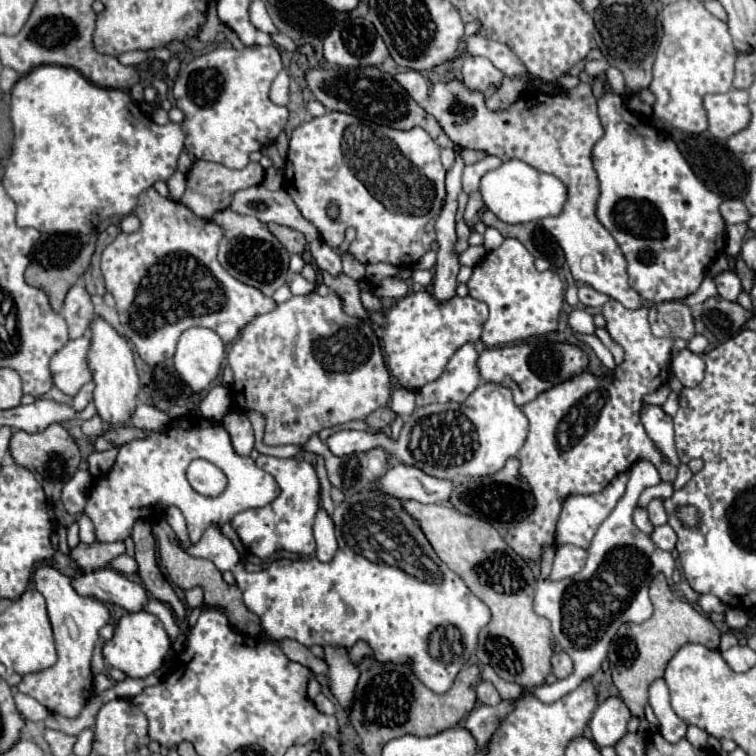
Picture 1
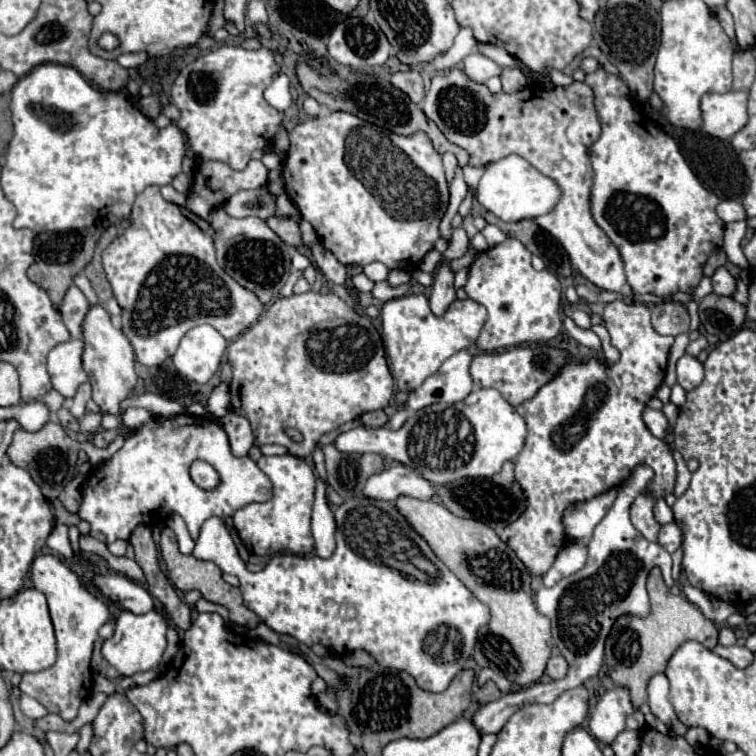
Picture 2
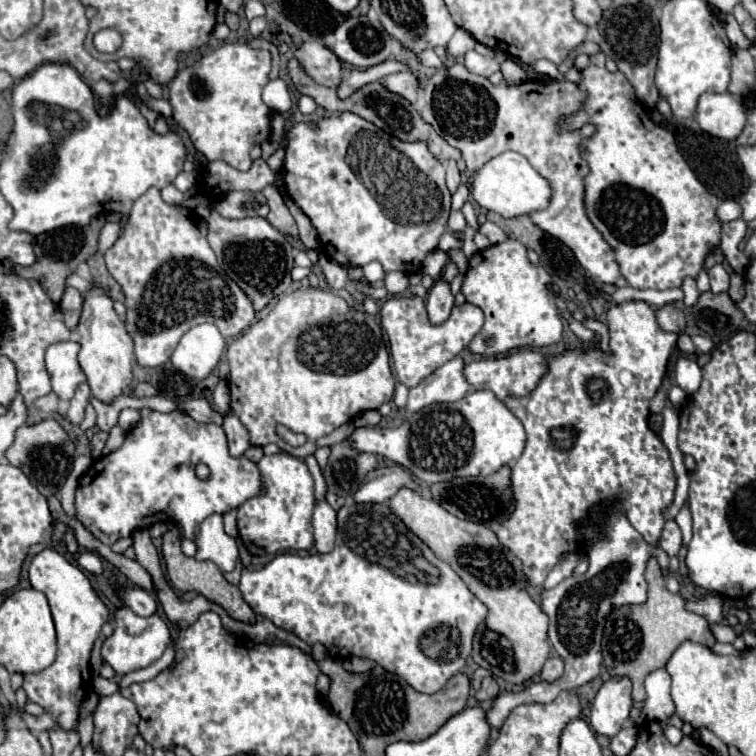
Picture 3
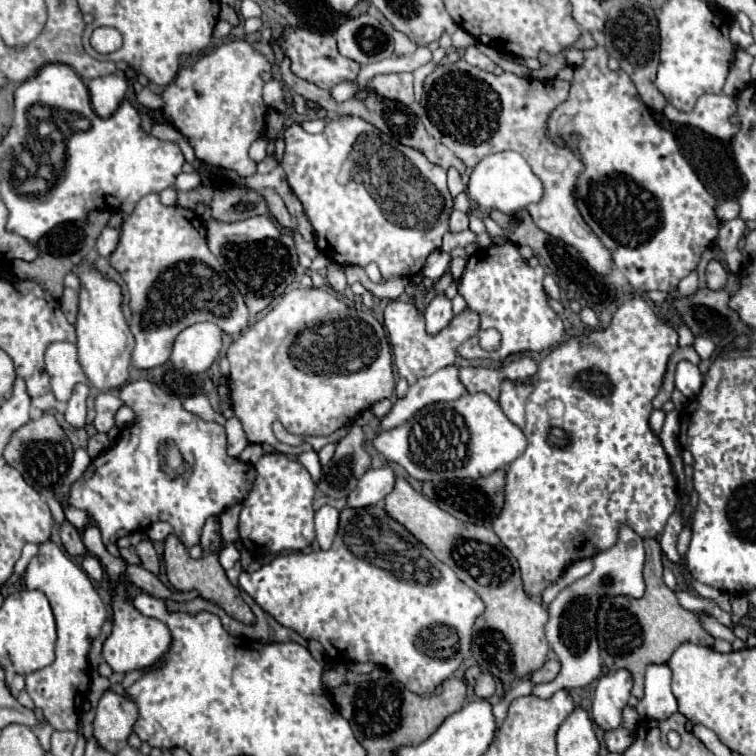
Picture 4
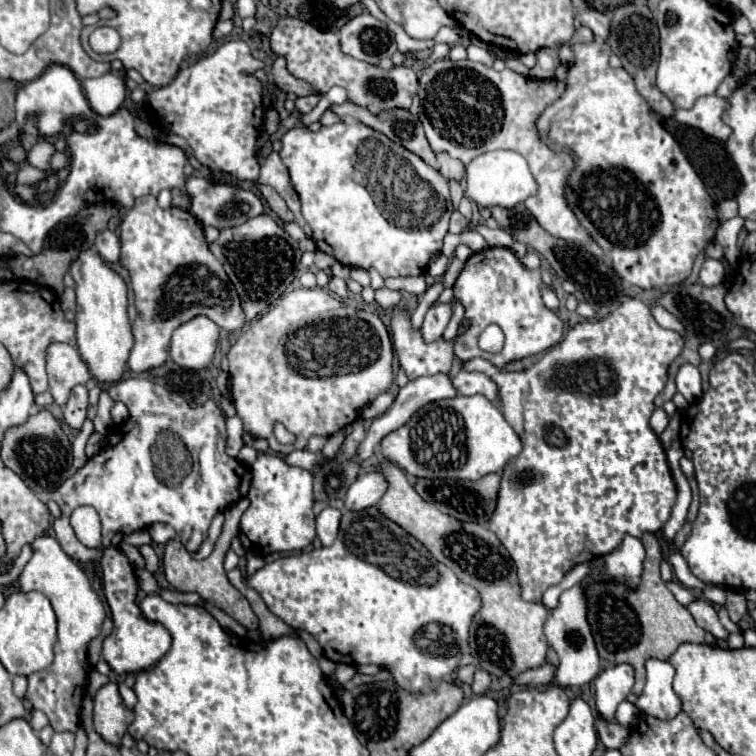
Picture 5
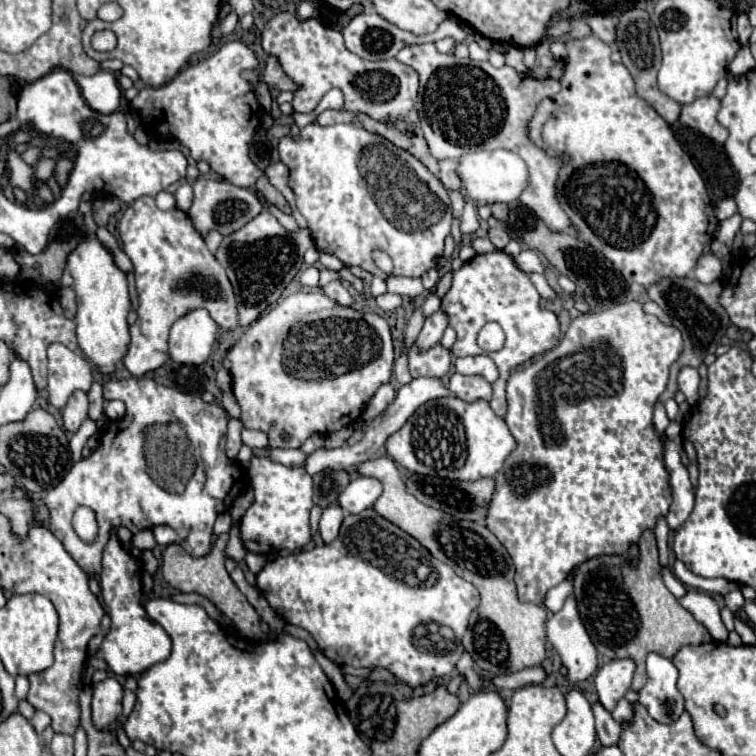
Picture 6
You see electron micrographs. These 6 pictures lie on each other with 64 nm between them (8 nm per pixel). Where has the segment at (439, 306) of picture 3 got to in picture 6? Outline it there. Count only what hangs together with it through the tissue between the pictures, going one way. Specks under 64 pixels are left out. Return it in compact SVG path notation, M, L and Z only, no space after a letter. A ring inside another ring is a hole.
M438 310L432 316L428 316L426 322L424 322L424 328L420 330L418 340L416 340L418 346L422 350L428 350L434 344L438 344L442 334L444 334L444 330L446 330L446 326L448 326L448 316L444 314L444 310Z

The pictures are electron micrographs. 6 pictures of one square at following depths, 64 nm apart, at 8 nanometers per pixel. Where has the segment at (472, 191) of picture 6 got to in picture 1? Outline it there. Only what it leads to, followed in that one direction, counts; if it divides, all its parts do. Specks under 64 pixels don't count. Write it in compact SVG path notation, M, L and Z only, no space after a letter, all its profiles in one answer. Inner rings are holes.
M508 160L500 168L488 172L480 182L480 192L484 206L506 224L524 224L548 216L558 216L568 198L566 186L556 176L538 172L520 160Z

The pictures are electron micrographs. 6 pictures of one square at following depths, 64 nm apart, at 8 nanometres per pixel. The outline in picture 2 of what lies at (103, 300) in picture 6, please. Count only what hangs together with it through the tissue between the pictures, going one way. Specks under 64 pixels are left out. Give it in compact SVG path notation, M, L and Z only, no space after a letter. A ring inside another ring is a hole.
M96 304L90 308L84 320L84 370L90 376L92 384L92 400L100 406L102 414L120 414L120 402L128 396L132 396L132 390L136 386L136 372L134 372L134 352L130 346L130 340L112 326L108 312Z

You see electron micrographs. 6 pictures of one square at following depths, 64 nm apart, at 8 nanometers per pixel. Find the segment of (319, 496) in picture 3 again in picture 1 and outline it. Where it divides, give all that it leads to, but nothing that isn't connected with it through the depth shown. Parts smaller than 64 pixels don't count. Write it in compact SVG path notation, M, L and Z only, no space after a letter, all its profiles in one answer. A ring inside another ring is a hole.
M320 508L316 522L314 522L314 536L316 536L316 558L320 562L330 562L336 554L336 536L334 536L334 522L332 518Z

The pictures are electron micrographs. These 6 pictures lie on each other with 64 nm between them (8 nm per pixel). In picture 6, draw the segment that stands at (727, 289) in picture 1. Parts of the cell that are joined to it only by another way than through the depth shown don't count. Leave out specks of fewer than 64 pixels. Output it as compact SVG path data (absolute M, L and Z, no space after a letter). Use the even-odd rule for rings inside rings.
M710 252L700 256L696 270L694 270L694 278L704 284L712 284L712 282L720 280L720 276L722 276L722 262Z

